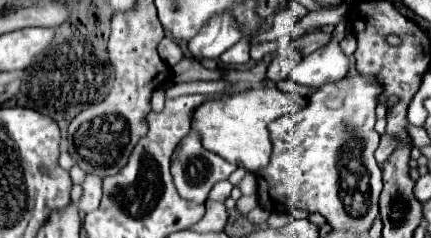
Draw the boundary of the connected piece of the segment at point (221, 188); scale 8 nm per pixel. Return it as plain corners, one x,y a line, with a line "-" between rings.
227,180
217,182
217,184
213,186
213,190
209,192
209,200
215,200
215,202
225,202
225,200
229,198
231,190
233,190
233,184
231,184
231,182
227,182

